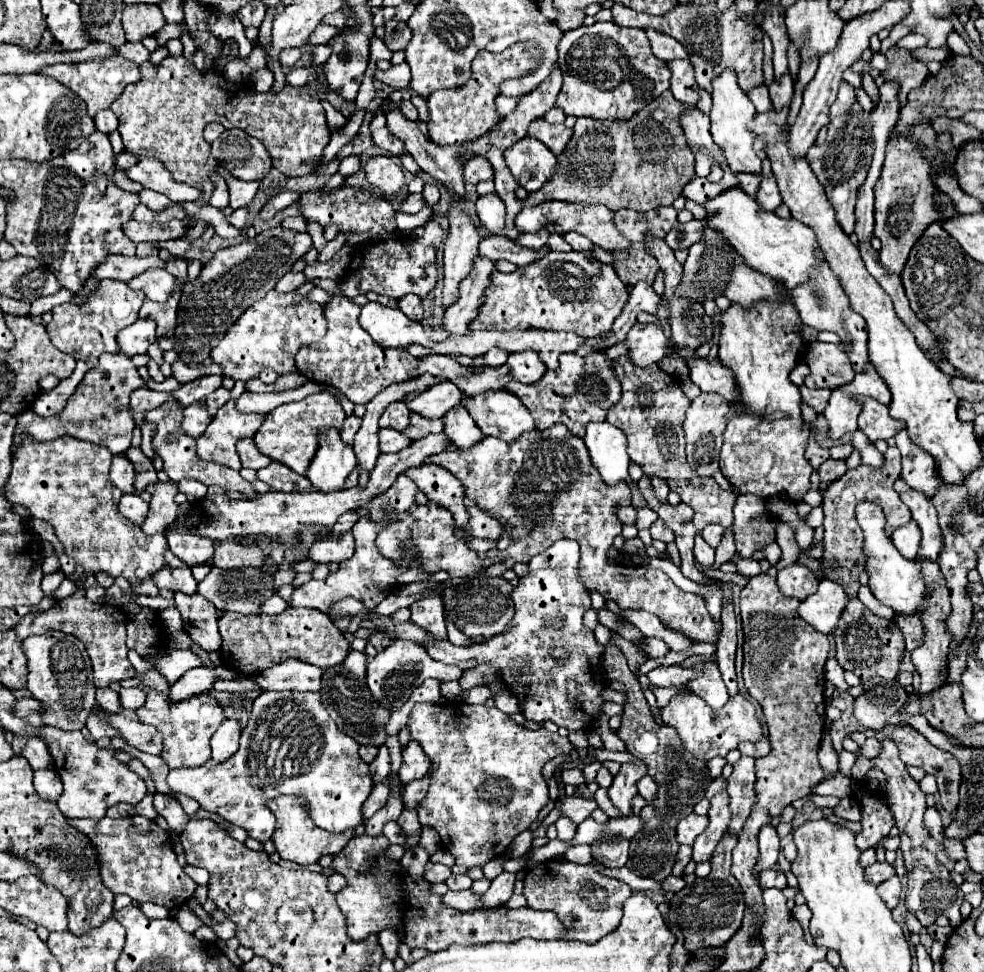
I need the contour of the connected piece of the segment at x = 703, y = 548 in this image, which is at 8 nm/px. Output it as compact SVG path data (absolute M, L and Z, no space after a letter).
M698 534L696 536L696 546L694 546L694 558L700 566L712 566L714 564L714 548L704 542L704 538Z

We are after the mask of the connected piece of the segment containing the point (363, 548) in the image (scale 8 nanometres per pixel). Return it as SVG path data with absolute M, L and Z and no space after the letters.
M362 516L352 532L354 532L354 538L356 538L356 552L350 560L342 562L338 572L332 572L326 580L310 580L308 584L304 586L298 586L294 588L290 600L288 600L288 606L304 606L304 608L318 608L322 612L326 612L330 608L332 602L344 598L344 596L354 596L358 598L360 602L364 602L368 608L376 608L376 604L380 600L384 600L394 588L402 586L402 584L410 584L410 582L418 582L420 578L420 570L404 570L400 566L394 566L394 562L390 562L388 558L384 558L374 540L376 540L376 534L378 534L378 526L376 522L372 522L370 518Z

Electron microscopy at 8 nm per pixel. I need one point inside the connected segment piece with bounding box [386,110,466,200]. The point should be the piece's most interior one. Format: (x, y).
(442, 163)

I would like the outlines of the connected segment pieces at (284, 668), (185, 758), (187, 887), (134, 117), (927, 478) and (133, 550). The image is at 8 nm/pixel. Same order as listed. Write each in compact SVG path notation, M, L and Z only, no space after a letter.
M294 658L280 662L274 668L264 670L262 674L256 674L254 680L264 688L264 690L298 690L298 692L316 692L320 690L320 678L322 670L312 664L298 662Z
M150 670L144 676L142 686L154 686L156 690L148 692L146 704L140 706L136 710L136 714L138 714L140 722L154 724L162 732L162 736L164 736L164 750L160 754L162 760L170 768L186 768L186 766L196 768L196 766L206 764L210 760L210 738L224 720L224 710L218 706L216 698L208 696L208 694L200 694L200 696L182 700L178 704L166 704L166 694L168 694L170 682L166 682L166 678L156 670Z
M104 816L102 820L70 820L70 824L90 836L94 846L98 848L98 858L100 858L100 876L110 886L112 894L128 894L136 902L154 902L160 906L166 906L170 912L176 912L182 908L196 890L196 882L182 870L182 866L176 860L176 854L170 844L170 834L160 828L154 820L146 816L128 816L128 818L108 818Z
M168 56L160 62L160 66L154 66L152 62L142 64L142 78L138 84L126 86L122 96L118 98L118 132L124 142L124 150L130 152L132 156L146 158L154 156L158 158L166 170L170 170L172 178L176 182L184 182L188 186L198 186L202 190L202 198L198 198L196 206L208 206L208 200L214 192L214 182L210 180L210 174L218 170L218 162L210 154L210 144L204 140L204 128L210 122L220 122L226 128L244 128L252 136L256 136L266 148L268 154L272 156L272 166L278 168L284 176L288 178L300 178L312 174L316 168L318 158L322 156L324 146L330 142L330 132L326 128L326 122L316 122L316 120L304 120L306 118L306 102L314 100L310 94L304 94L292 86L284 86L282 92L278 94L260 94L248 88L248 84L238 84L234 86L224 78L222 72L198 72L192 68L184 56Z
M906 428L898 430L894 440L902 454L902 474L900 476L906 480L908 486L922 490L926 496L934 496L938 488L938 480L934 478L934 458L930 458L926 450L920 450L914 442L910 442Z
M24 436L12 454L12 474L4 496L24 506L32 518L50 522L68 558L84 568L84 576L104 572L112 578L124 576L130 584L140 584L166 566L164 552L168 546L162 534L146 536L118 512L122 490L108 478L110 462L110 450L92 442L70 436L34 442L34 438Z

